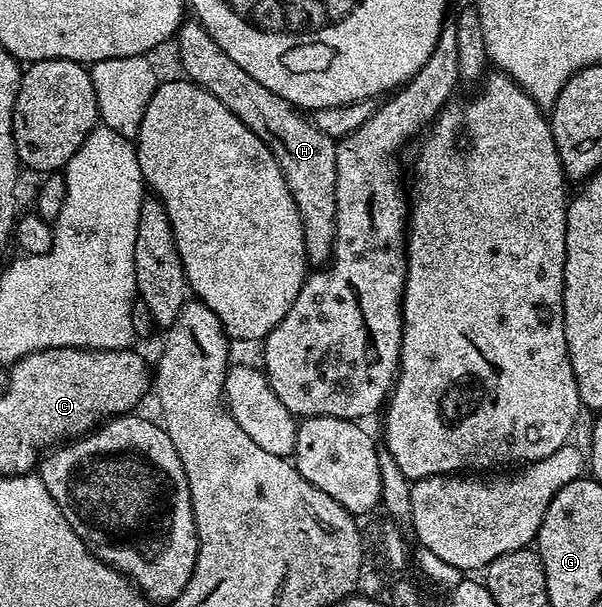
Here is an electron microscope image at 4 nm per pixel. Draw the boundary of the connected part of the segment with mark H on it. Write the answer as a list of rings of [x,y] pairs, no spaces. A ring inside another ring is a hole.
[[[183,22],[178,29],[177,43],[178,59],[186,70],[183,71],[185,78],[212,93],[212,97],[216,97],[224,109],[240,117],[240,121],[244,121],[244,125],[248,125],[248,129],[252,129],[252,133],[256,133],[256,137],[268,145],[272,157],[276,157],[276,165],[280,165],[280,173],[284,173],[288,193],[292,193],[292,201],[296,201],[296,213],[300,213],[307,264],[314,269],[329,264],[336,237],[335,140],[320,133],[313,118],[284,101],[284,97],[272,93],[272,89],[264,89],[260,81],[248,77],[248,73],[244,73],[244,69],[240,69],[240,65],[236,65],[236,61],[232,61],[232,57],[228,57],[220,45],[216,45],[201,23]]]

